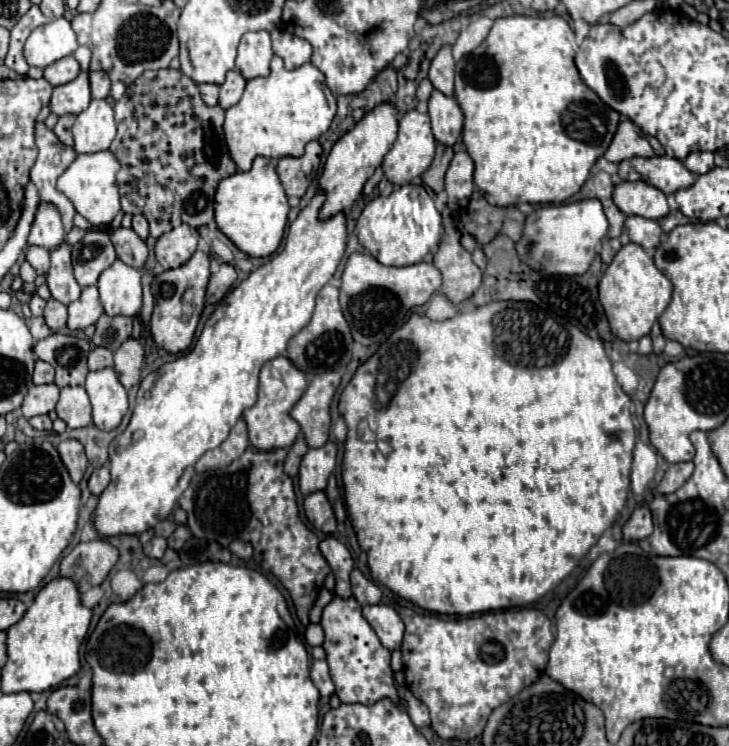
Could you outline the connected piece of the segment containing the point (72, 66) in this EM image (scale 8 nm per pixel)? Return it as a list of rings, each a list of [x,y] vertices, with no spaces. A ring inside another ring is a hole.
[[[68,55],[68,57],[62,57],[60,61],[56,61],[54,65],[48,65],[48,67],[44,69],[44,79],[46,79],[52,87],[58,87],[58,85],[70,83],[78,73],[80,73],[78,61],[76,61],[72,55]]]

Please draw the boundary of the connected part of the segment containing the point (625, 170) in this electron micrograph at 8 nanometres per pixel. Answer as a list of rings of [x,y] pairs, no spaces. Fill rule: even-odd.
[[[654,155],[648,159],[632,157],[630,161],[622,161],[618,167],[624,181],[646,181],[648,185],[660,189],[666,195],[688,189],[696,181],[696,175],[690,173],[682,165],[682,161],[666,155]]]

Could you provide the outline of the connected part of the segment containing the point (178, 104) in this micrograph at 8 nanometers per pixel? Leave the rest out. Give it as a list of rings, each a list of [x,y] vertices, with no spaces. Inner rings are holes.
[[[180,69],[146,71],[134,81],[124,97],[114,105],[118,135],[110,151],[118,157],[122,169],[118,171],[118,185],[122,197],[122,211],[136,215],[142,213],[150,223],[150,235],[158,239],[180,223],[192,227],[208,225],[214,219],[214,193],[224,177],[236,173],[236,165],[228,153],[224,139],[224,109],[220,105],[208,107],[198,91],[198,85]]]

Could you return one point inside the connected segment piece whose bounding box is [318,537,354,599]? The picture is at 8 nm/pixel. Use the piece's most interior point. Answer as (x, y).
(338, 557)

